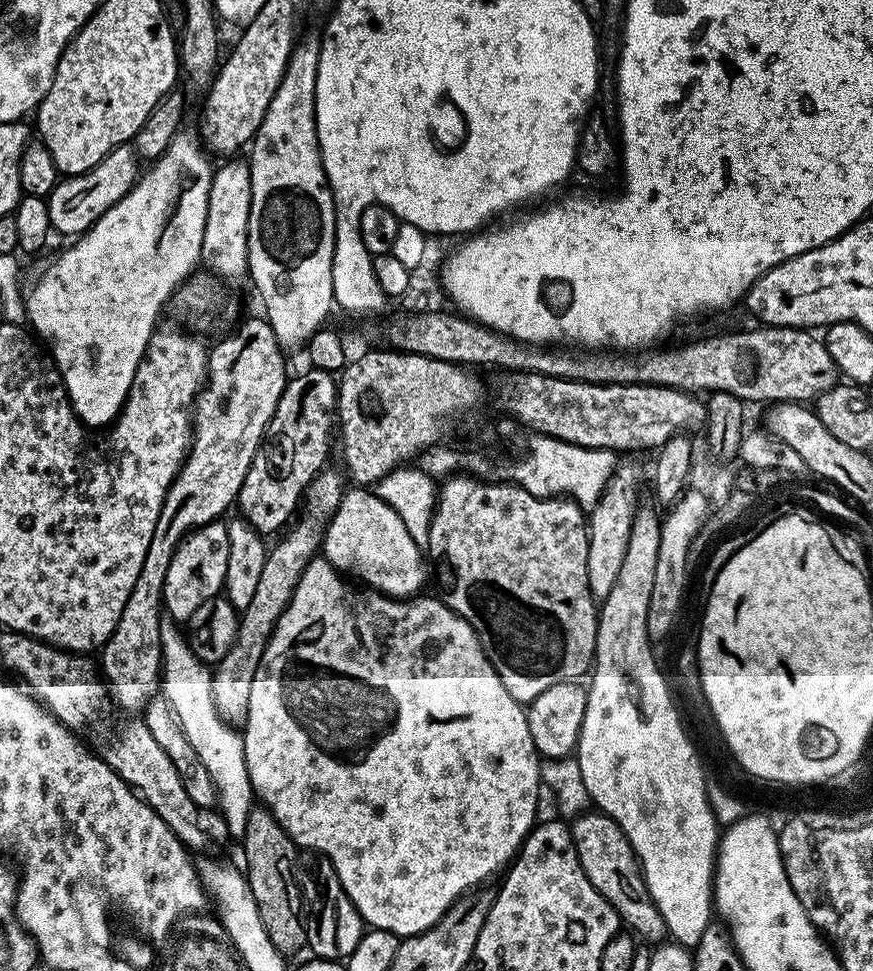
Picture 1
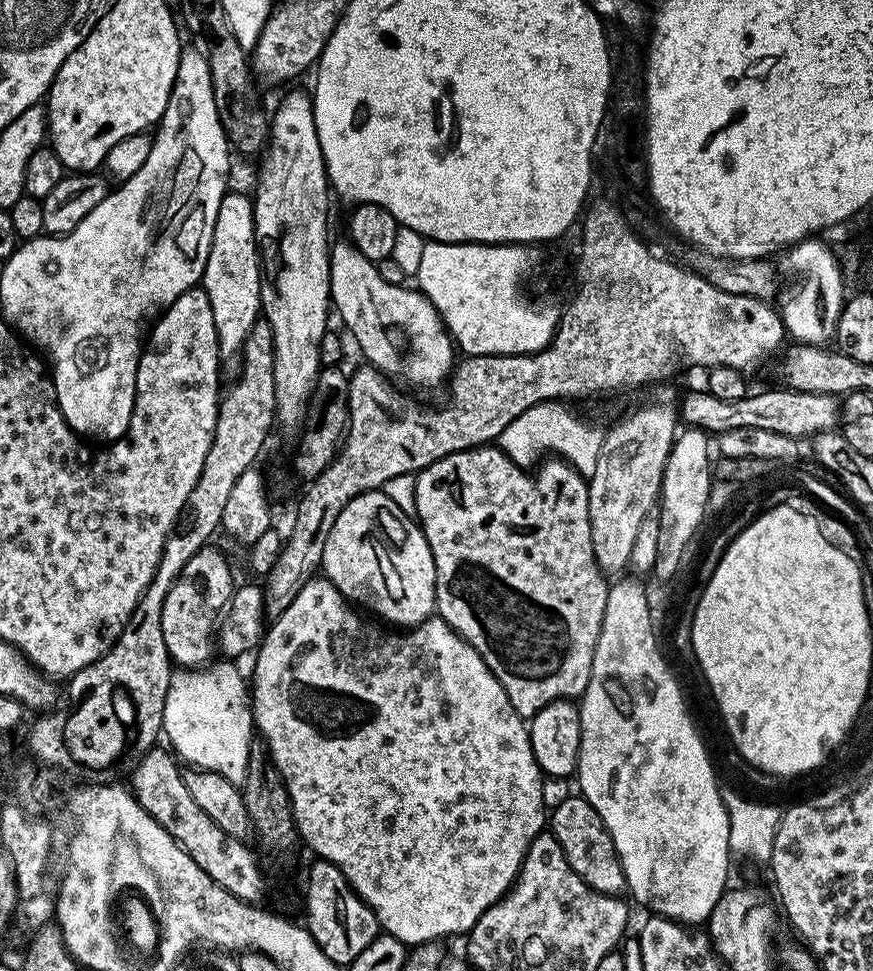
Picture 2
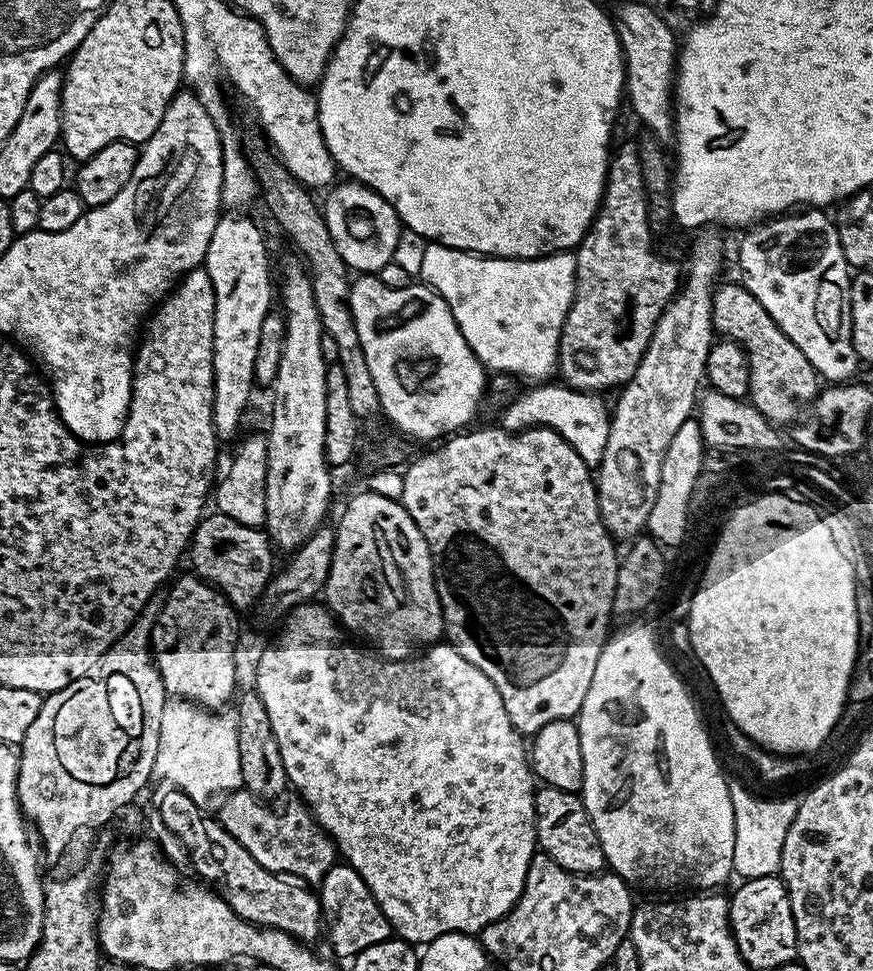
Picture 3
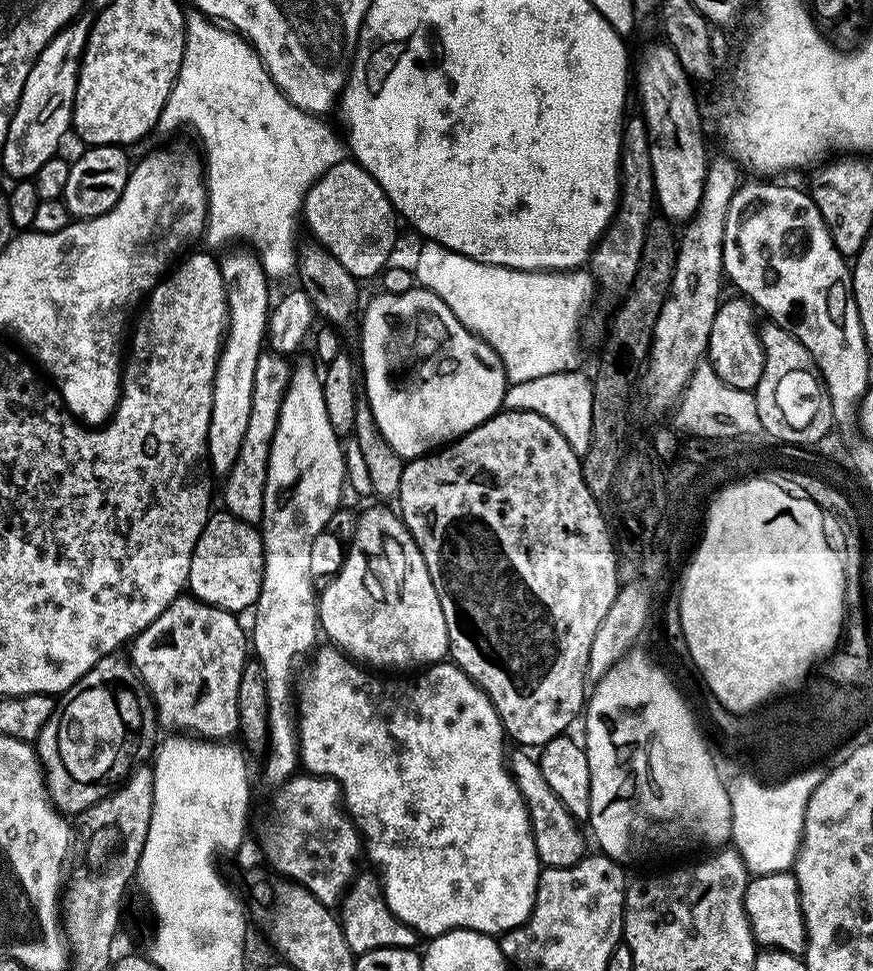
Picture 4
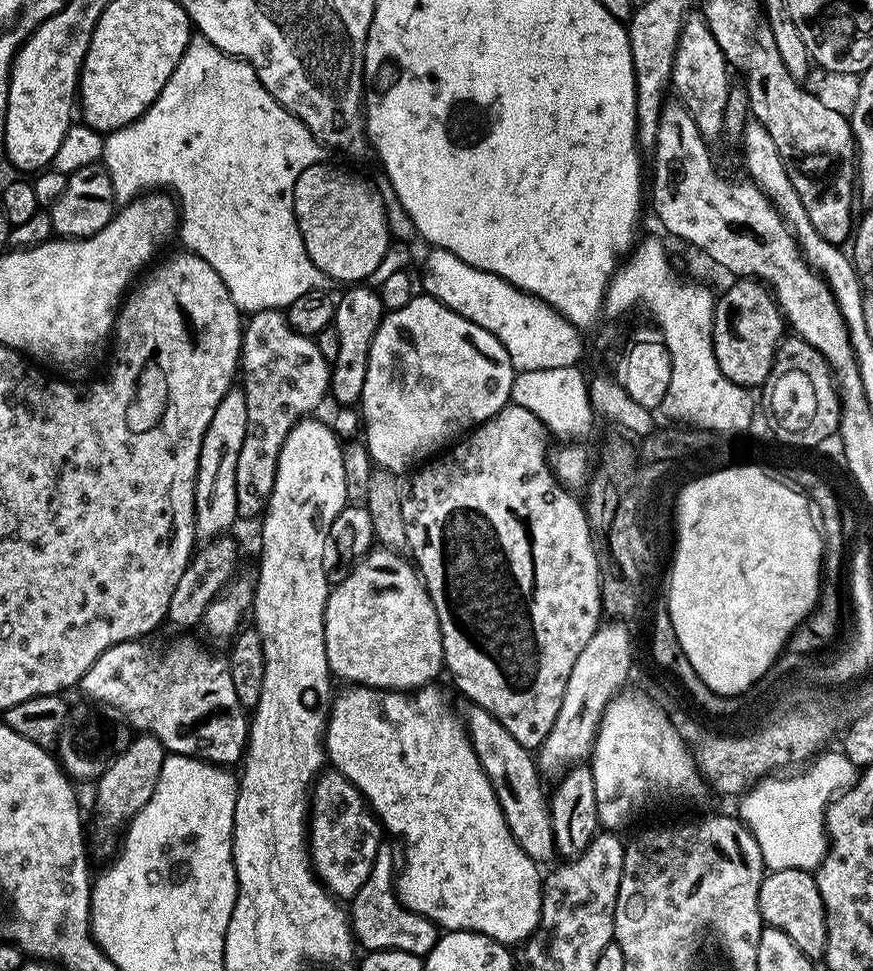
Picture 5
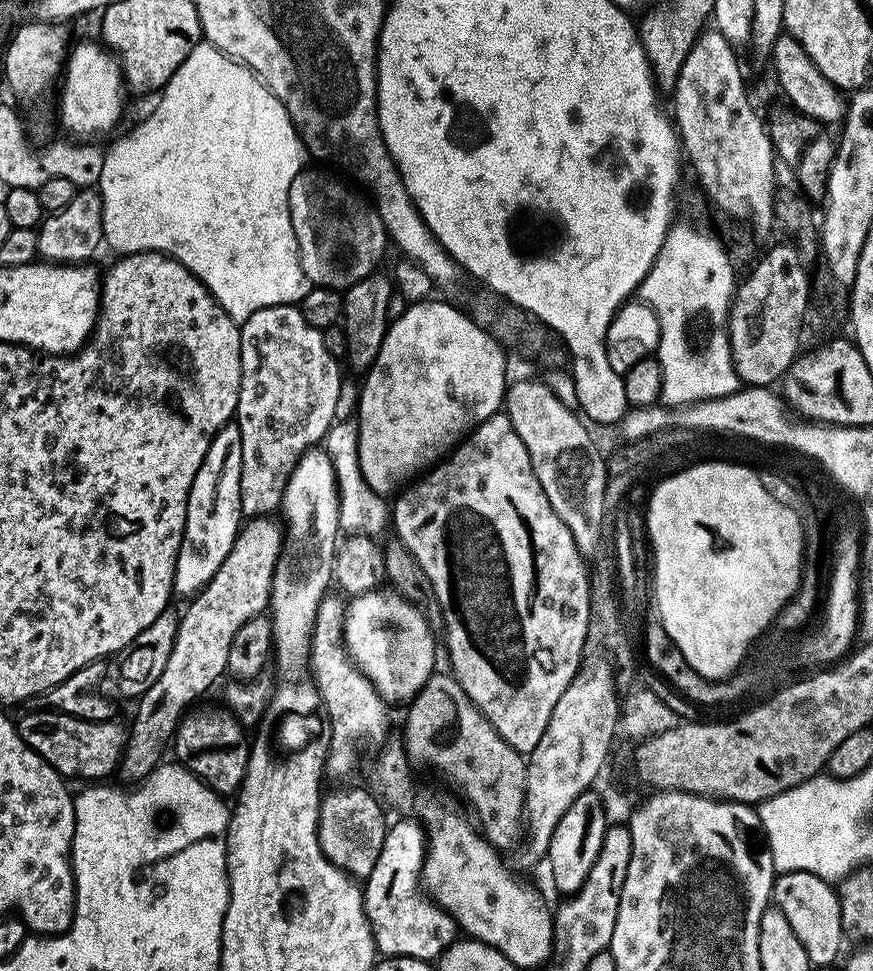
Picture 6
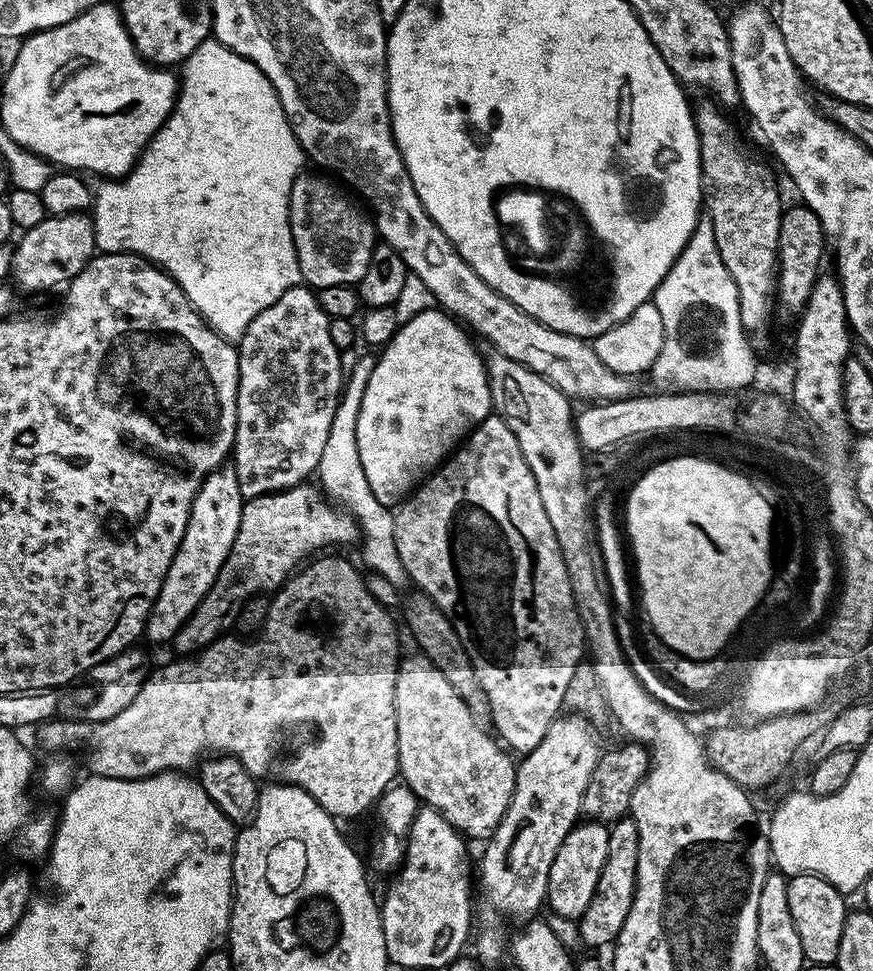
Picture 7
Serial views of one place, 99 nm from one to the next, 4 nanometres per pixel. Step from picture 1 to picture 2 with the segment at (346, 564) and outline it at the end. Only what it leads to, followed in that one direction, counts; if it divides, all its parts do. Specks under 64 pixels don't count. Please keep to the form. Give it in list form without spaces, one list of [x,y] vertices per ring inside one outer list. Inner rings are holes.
[[[382,490],[373,496],[358,496],[351,499],[338,514],[323,543],[321,571],[325,579],[345,596],[345,599],[366,607],[384,619],[402,628],[415,627],[433,615],[436,603],[436,571],[429,543],[419,523],[403,512]]]

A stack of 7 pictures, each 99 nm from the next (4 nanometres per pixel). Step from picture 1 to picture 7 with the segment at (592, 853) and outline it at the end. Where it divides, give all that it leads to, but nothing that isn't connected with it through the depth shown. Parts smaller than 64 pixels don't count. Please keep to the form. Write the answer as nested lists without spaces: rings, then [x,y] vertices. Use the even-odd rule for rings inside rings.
[[[415,655],[405,660],[403,657],[396,669],[394,714],[398,730],[399,779],[418,801],[438,810],[438,814],[442,814],[442,818],[446,818],[446,822],[450,822],[450,826],[454,826],[465,837],[473,841],[487,841],[510,806],[516,785],[517,761],[501,747],[497,737],[485,725],[477,722],[474,714],[470,714],[466,702],[458,698],[454,686],[446,682],[446,677],[424,655]]]

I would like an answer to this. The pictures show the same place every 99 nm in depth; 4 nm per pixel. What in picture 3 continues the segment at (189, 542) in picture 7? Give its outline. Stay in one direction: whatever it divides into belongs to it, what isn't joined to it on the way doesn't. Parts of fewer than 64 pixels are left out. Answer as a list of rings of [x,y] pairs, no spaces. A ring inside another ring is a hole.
[[[221,215],[214,226],[214,234],[210,238],[210,246],[206,250],[203,267],[210,274],[210,282],[214,286],[216,313],[214,314],[214,350],[212,351],[212,417],[214,430],[221,441],[228,440],[240,428],[240,419],[248,408],[248,399],[252,396],[252,388],[256,384],[256,359],[258,358],[258,338],[262,335],[262,318],[273,307],[274,284],[268,277],[268,248],[264,245],[264,236],[260,228],[248,216]]]

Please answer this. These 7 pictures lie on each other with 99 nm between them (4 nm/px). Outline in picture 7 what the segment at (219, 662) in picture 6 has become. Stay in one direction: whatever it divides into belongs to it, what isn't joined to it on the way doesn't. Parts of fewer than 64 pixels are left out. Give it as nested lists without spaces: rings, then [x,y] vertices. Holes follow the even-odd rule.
[[[307,483],[298,484],[294,488],[271,492],[265,496],[244,501],[244,509],[238,526],[238,534],[234,538],[234,546],[230,546],[230,554],[226,558],[226,562],[222,562],[222,570],[218,570],[218,578],[214,578],[210,590],[202,598],[202,602],[197,608],[193,610],[190,619],[176,631],[174,645],[176,644],[177,650],[180,651],[177,653],[196,654],[207,648],[221,633],[233,627],[236,617],[240,614],[240,609],[251,596],[275,593],[284,581],[297,571],[298,565],[296,563],[303,556],[309,555],[308,557],[311,557],[313,554],[319,553],[321,551],[319,548],[323,544],[357,543],[358,527],[352,516],[329,503],[319,487],[308,487]]]

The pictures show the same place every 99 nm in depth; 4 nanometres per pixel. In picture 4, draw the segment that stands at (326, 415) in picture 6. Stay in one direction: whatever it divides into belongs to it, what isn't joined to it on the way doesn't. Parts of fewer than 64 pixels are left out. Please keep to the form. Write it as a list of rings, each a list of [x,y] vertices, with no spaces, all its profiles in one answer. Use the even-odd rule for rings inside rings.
[[[264,350],[260,353],[258,366],[254,369],[254,395],[250,398],[250,419],[246,434],[242,438],[242,450],[238,450],[238,458],[223,481],[223,511],[255,526],[264,519],[264,491],[272,439],[278,426],[278,414],[288,389],[288,380],[292,377],[293,365],[288,363],[289,361],[278,352]]]

